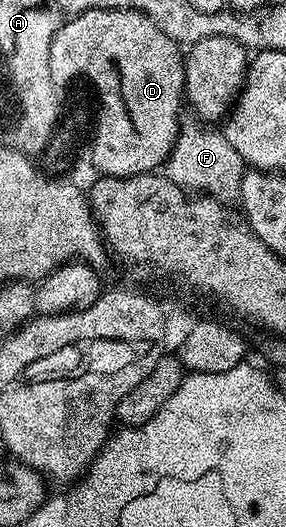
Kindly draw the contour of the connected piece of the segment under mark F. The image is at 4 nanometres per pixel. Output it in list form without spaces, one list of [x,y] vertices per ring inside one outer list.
[[[203,122],[184,123],[180,127],[171,154],[165,161],[165,175],[168,180],[178,184],[180,188],[191,194],[210,194],[222,197],[222,192],[238,193],[239,184],[243,180],[245,165],[241,154],[229,146],[222,131],[213,129]]]

